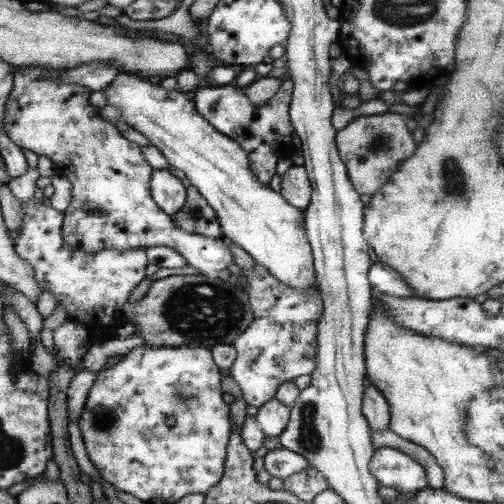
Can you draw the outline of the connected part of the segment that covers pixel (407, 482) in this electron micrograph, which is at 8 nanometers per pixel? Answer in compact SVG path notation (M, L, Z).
M396 447L376 448L370 468L381 485L394 487L399 494L430 487L424 467Z

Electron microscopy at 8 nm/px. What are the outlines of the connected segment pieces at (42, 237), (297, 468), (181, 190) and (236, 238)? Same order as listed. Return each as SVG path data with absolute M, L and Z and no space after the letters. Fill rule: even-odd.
M31 198L22 202L22 225L17 235L15 251L29 265L35 268L35 277L41 286L41 294L48 289L57 298L57 304L62 304L67 310L68 319L80 321L95 332L96 340L102 338L114 338L116 324L122 316L123 306L128 303L130 292L146 278L146 266L149 260L145 249L130 250L99 250L95 253L88 253L82 250L74 250L68 246L62 236L64 214L58 212L52 206L46 206L42 200Z
M283 446L276 450L268 451L263 457L266 472L276 476L276 478L285 479L304 470L304 468L311 467L307 458L293 453L292 450L288 450Z
M153 169L150 181L151 197L165 214L178 214L187 197L186 186L170 169Z
M118 74L110 86L103 90L108 105L118 107L122 113L122 122L145 136L152 146L158 148L166 157L169 166L185 172L191 185L207 200L215 211L216 220L220 224L221 233L233 244L240 246L257 264L263 266L280 282L296 290L319 290L313 254L308 242L305 226L302 226L304 209L295 208L282 195L274 191L269 184L257 179L252 170L248 154L232 138L214 129L196 111L191 96L178 92L178 89L166 90L158 81L136 78L130 74Z

